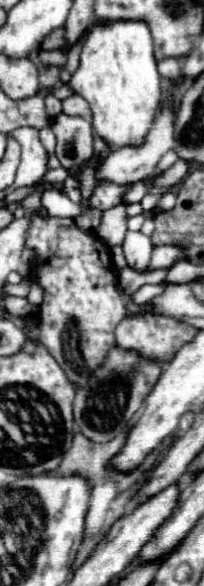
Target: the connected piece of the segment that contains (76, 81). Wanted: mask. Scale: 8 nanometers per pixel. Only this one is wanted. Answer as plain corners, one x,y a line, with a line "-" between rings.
144,22
92,26
80,52
80,66
68,84
90,104
94,134
100,136
108,148
140,146
162,106
160,74
156,70
150,28

